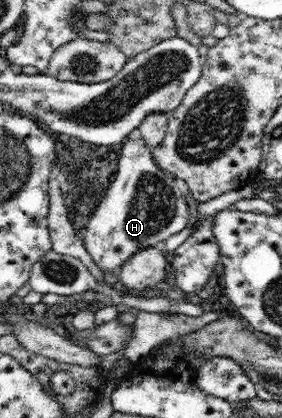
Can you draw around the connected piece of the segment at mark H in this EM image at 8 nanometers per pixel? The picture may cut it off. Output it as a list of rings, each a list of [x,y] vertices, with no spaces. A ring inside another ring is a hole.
[[[126,138],[123,142],[121,154],[118,160],[118,170],[114,181],[103,192],[97,210],[93,212],[86,226],[84,248],[92,256],[103,272],[121,268],[122,264],[139,250],[151,246],[160,247],[173,234],[181,232],[189,222],[189,207],[185,202],[181,190],[175,185],[174,175],[165,172],[154,161],[153,149],[140,138]]]

